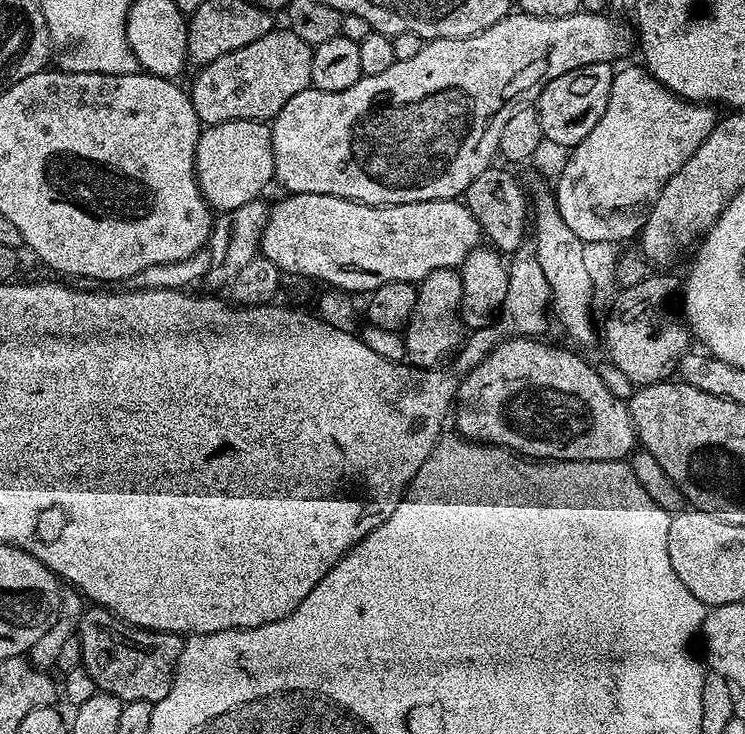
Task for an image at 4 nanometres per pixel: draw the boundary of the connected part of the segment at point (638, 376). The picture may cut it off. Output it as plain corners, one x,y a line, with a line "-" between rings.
649,274
643,276
638,282
629,284
619,289
616,301
612,304
612,309
608,312
608,317
604,320
604,332
602,328
602,344
608,351
611,367
617,368
634,386
643,386
646,384
658,384
665,378
673,375
674,367
677,365
680,357
689,351
690,329
682,319
678,311
678,280
672,276
655,276

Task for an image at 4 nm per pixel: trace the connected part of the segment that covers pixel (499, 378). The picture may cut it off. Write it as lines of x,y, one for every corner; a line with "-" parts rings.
540,338
503,340
488,356
478,362
456,392
454,401
455,431
477,444
496,444
518,456
533,460
623,460
637,447
636,431
625,401
614,398
599,371
591,368
568,348
543,344

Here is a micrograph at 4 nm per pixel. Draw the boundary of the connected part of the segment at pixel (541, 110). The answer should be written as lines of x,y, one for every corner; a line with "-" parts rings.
591,64
570,70
544,87
534,107
542,122
542,134
549,145
561,144
564,150
571,150
582,142
582,138
586,138
586,134
590,134
590,130
594,130
594,126
598,126
602,110
606,110
606,102
610,98
613,75
612,64

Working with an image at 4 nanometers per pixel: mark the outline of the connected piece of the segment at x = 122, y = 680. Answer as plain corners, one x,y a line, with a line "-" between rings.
99,606
85,607
78,625
80,637
80,663
94,678
97,689
109,692
125,702
150,702
159,704
166,694
170,694
172,678
176,674
176,663
180,660
180,651
184,640
174,632
152,632
148,628
136,628
119,620
110,610

